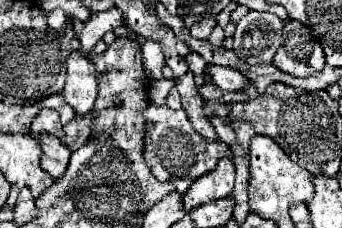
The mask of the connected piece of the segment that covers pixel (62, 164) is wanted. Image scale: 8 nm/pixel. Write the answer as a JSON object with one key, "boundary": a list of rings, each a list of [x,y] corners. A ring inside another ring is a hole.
{"boundary":[[[42,134],[40,138],[36,138],[40,148],[42,148],[42,158],[40,158],[40,166],[42,170],[46,170],[54,180],[58,180],[66,166],[68,166],[68,158],[70,152],[66,150],[66,146],[62,146],[62,142],[50,134]]]}

